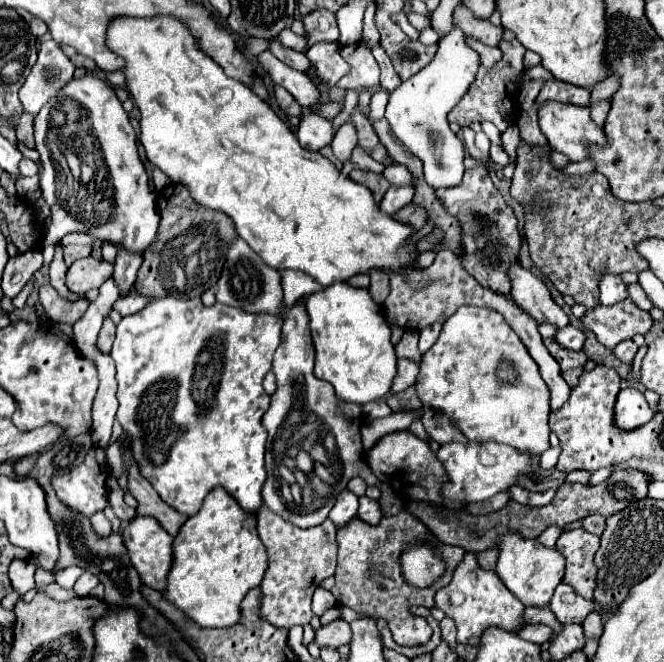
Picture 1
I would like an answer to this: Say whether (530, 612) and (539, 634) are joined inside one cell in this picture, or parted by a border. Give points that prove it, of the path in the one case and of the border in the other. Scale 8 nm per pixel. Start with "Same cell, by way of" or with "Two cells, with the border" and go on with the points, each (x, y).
Two cells, with the border (526, 624), (546, 625), (547, 627), (551, 627), (554, 634)

